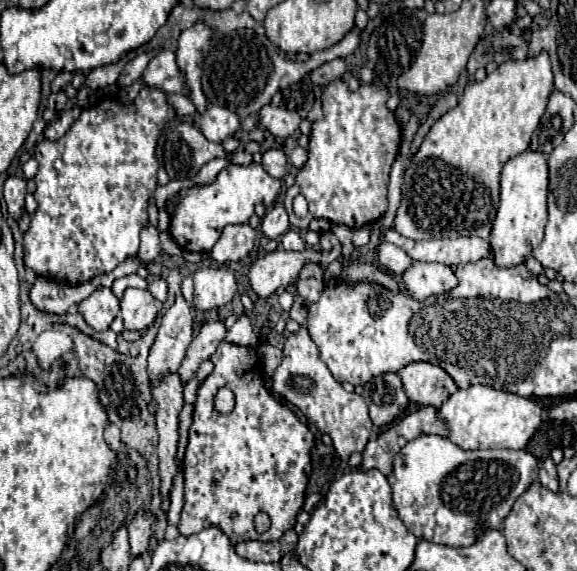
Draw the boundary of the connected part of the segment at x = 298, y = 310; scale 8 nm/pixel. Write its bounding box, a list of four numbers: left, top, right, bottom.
[286,284,308,327]

